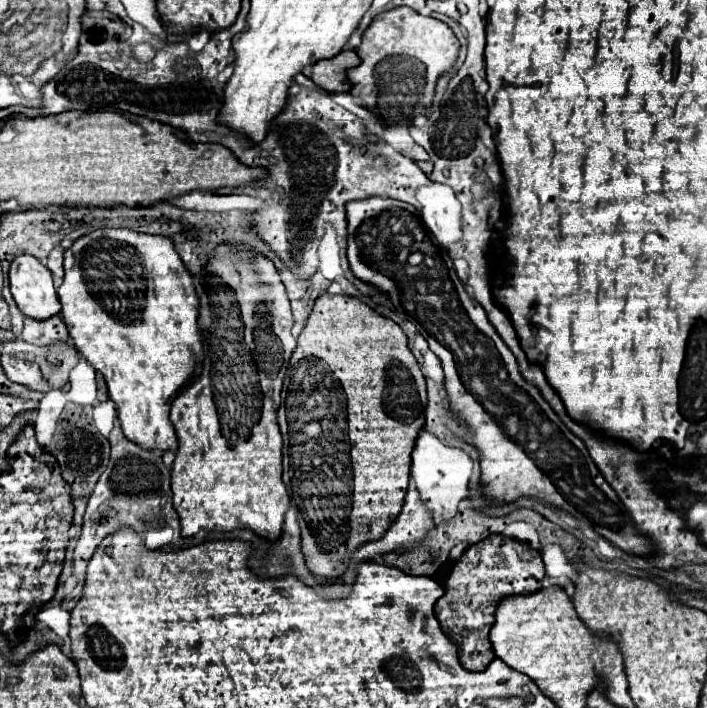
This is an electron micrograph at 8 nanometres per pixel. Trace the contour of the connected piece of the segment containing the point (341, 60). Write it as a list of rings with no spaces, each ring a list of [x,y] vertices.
[[[344,51],[334,59],[318,61],[312,67],[312,81],[328,93],[348,93],[350,83],[348,83],[346,71],[356,67],[358,63],[360,63],[360,57],[356,55],[356,51]]]

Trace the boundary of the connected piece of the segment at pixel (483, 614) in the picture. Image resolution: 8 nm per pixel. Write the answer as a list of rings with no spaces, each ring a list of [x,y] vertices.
[[[490,535],[488,539],[470,545],[454,563],[454,569],[444,585],[446,593],[436,601],[434,613],[444,635],[458,647],[458,659],[468,671],[484,671],[494,659],[488,633],[494,625],[498,603],[510,595],[530,595],[542,589],[544,563],[542,555],[528,543],[520,543],[506,535]]]

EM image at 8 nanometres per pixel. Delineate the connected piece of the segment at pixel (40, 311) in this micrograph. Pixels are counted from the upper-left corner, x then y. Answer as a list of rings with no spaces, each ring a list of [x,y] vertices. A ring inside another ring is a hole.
[[[18,255],[10,267],[10,291],[18,309],[36,321],[60,313],[52,273],[32,255]]]

